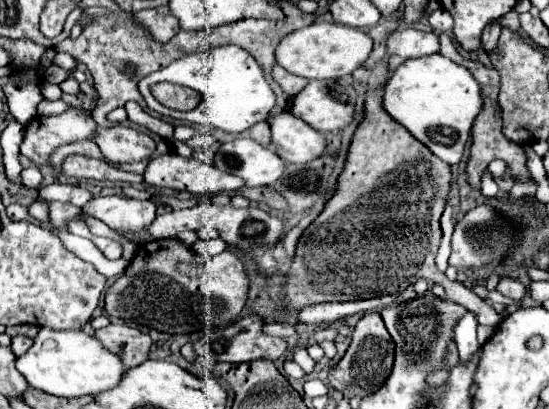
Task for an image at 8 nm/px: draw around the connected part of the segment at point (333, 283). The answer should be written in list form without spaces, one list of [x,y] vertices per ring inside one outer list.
[[[382,90],[366,94],[364,102],[364,120],[358,124],[348,154],[344,170],[338,176],[336,190],[326,202],[318,218],[304,230],[296,244],[294,258],[284,282],[282,296],[286,300],[284,310],[302,310],[310,304],[322,302],[346,302],[346,300],[364,300],[386,294],[400,294],[418,278],[442,284],[446,296],[452,302],[458,302],[472,310],[478,316],[478,322],[490,328],[496,328],[502,322],[502,316],[480,296],[468,290],[464,284],[450,282],[444,272],[436,268],[436,254],[442,240],[440,216],[446,206],[446,198],[452,186],[452,170],[442,160],[434,158],[422,142],[414,140],[408,130],[402,130],[390,116],[382,110]]]

